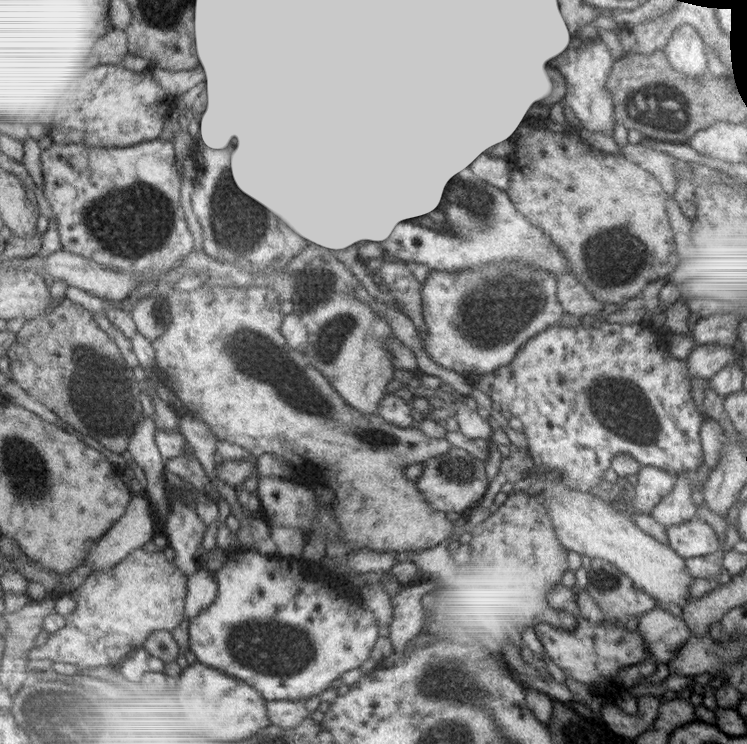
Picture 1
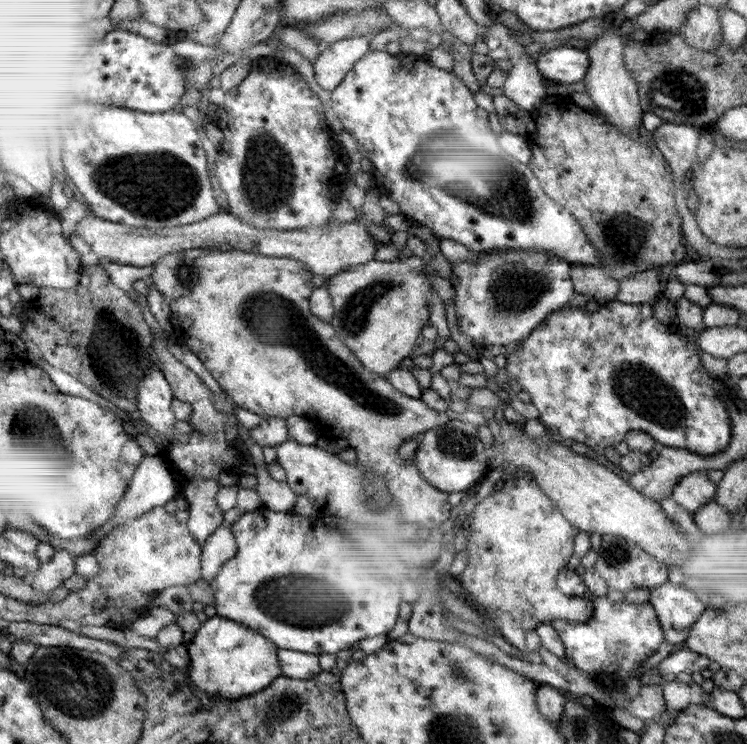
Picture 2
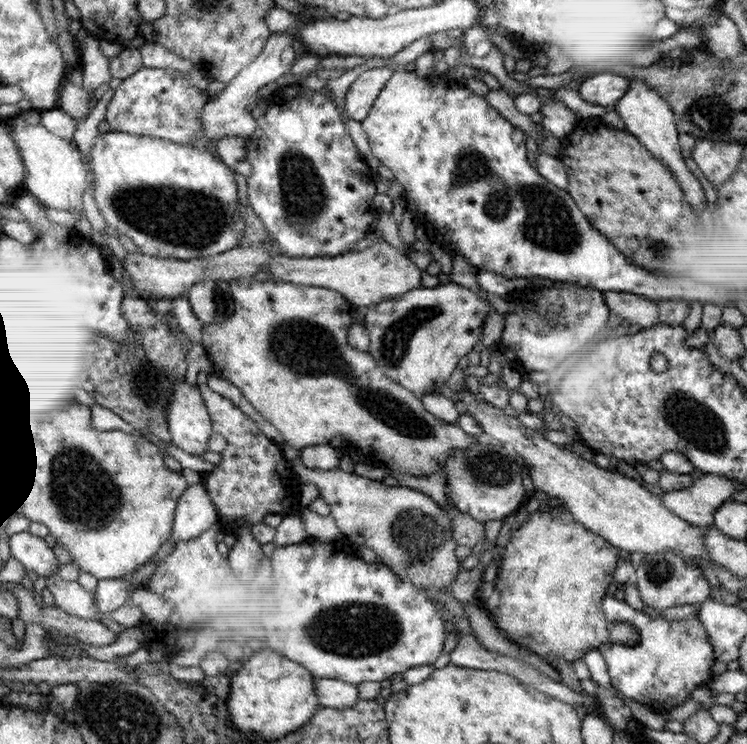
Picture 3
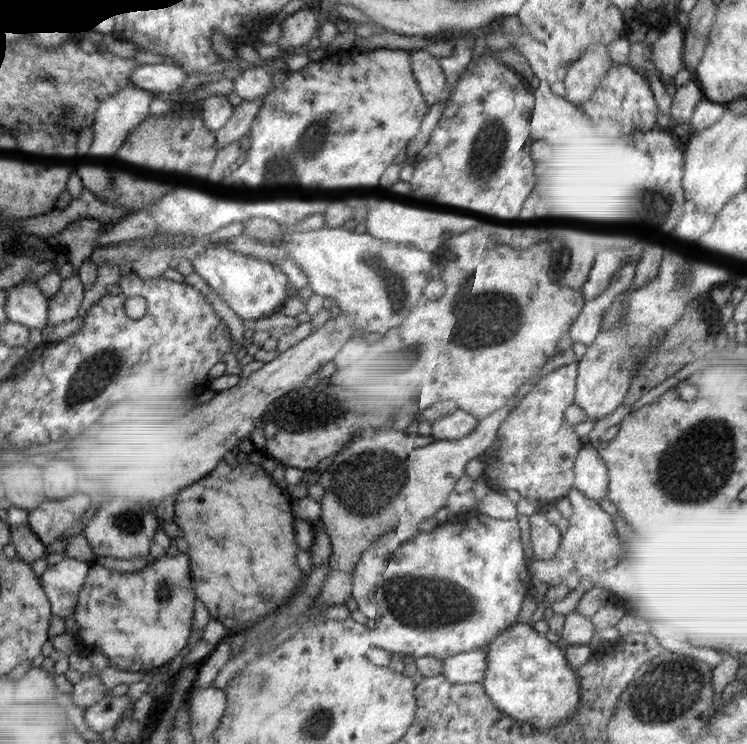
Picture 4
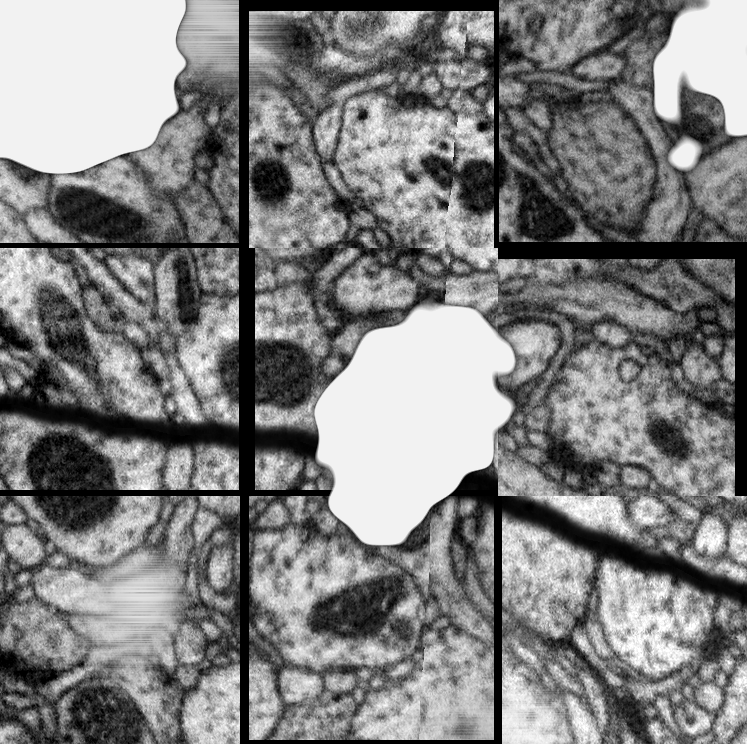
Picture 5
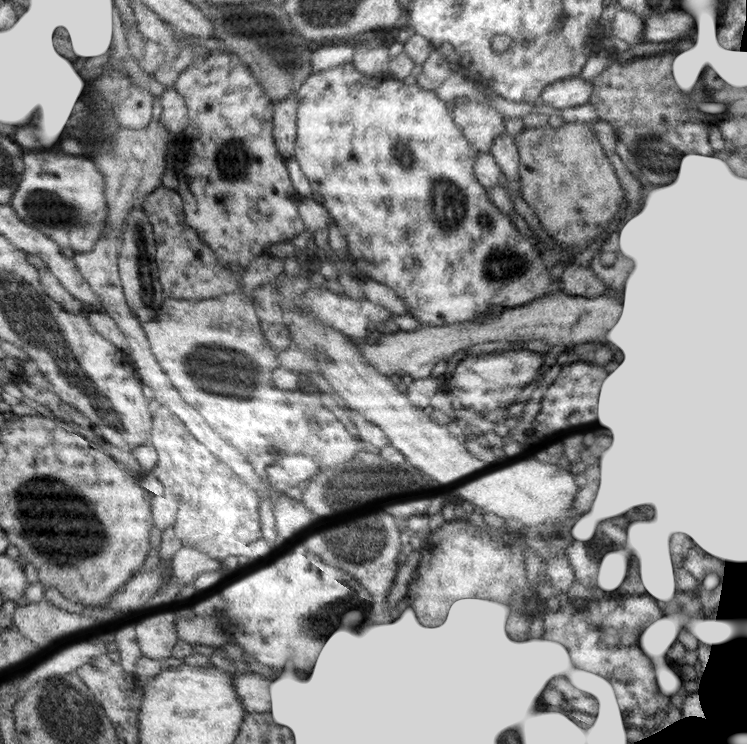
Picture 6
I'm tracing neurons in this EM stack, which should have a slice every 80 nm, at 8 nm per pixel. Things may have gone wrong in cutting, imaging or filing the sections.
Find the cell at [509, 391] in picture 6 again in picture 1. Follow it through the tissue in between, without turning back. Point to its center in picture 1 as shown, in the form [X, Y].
[477, 319]

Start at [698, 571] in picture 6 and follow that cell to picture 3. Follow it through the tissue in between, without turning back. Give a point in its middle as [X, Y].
[733, 554]

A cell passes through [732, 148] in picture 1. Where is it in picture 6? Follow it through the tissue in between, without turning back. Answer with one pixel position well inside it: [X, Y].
[741, 132]

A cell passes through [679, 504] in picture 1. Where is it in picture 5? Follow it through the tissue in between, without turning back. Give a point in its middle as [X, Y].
[710, 538]

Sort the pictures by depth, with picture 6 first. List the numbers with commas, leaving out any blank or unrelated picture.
6, 5, 4, 3, 2, 1

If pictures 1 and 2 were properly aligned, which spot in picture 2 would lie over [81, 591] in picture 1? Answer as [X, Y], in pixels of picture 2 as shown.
[93, 553]

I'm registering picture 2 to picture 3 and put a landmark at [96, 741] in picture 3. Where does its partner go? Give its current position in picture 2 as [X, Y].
[49, 706]

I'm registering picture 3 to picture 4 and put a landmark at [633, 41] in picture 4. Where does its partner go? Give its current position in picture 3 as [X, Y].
[134, 48]

